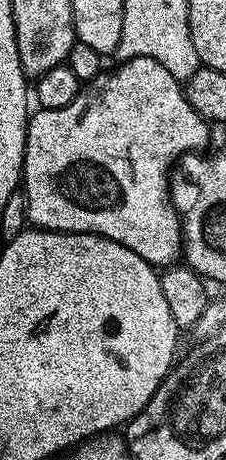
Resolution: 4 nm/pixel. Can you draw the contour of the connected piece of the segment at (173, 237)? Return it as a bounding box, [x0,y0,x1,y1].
[22,58,210,267]

